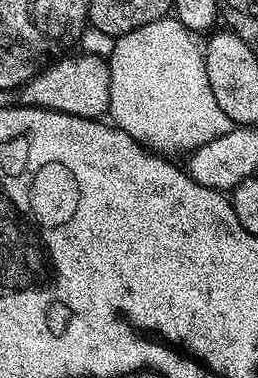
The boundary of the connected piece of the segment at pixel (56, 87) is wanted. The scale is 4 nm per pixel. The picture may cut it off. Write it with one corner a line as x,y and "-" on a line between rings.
71,55
56,59
22,85
17,92
18,103
33,108
51,108
55,112
73,114
90,120
102,117
109,109
111,70
108,61
102,56

